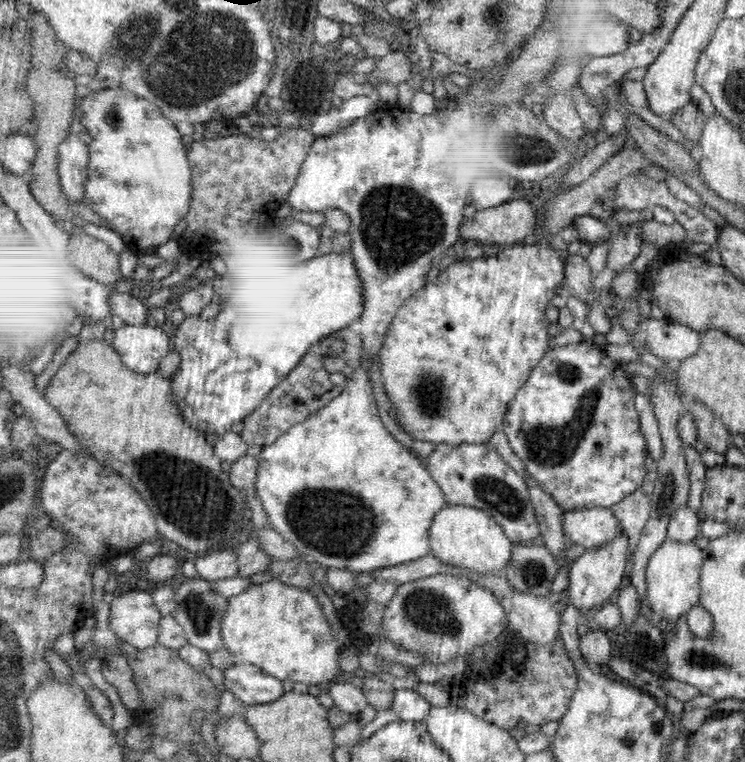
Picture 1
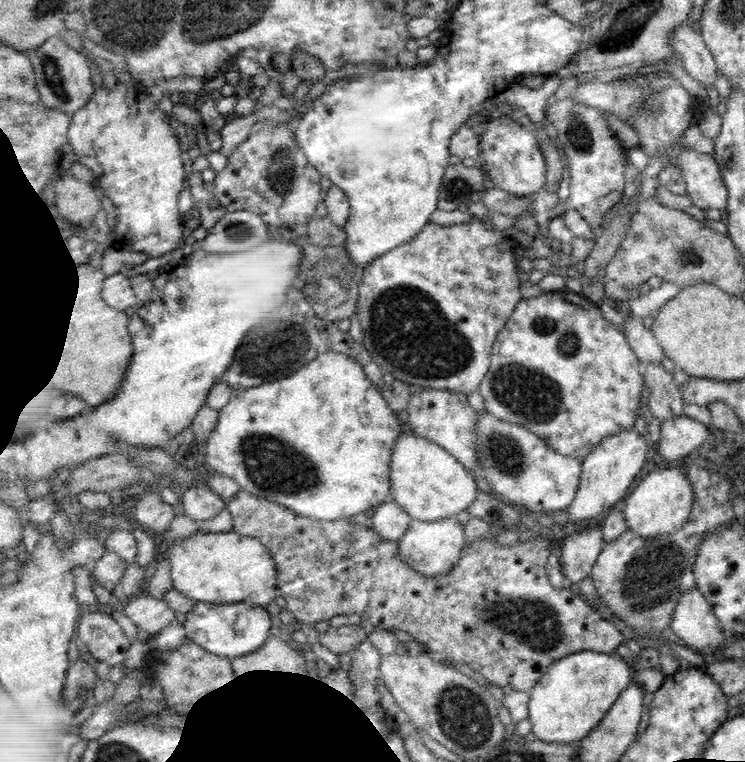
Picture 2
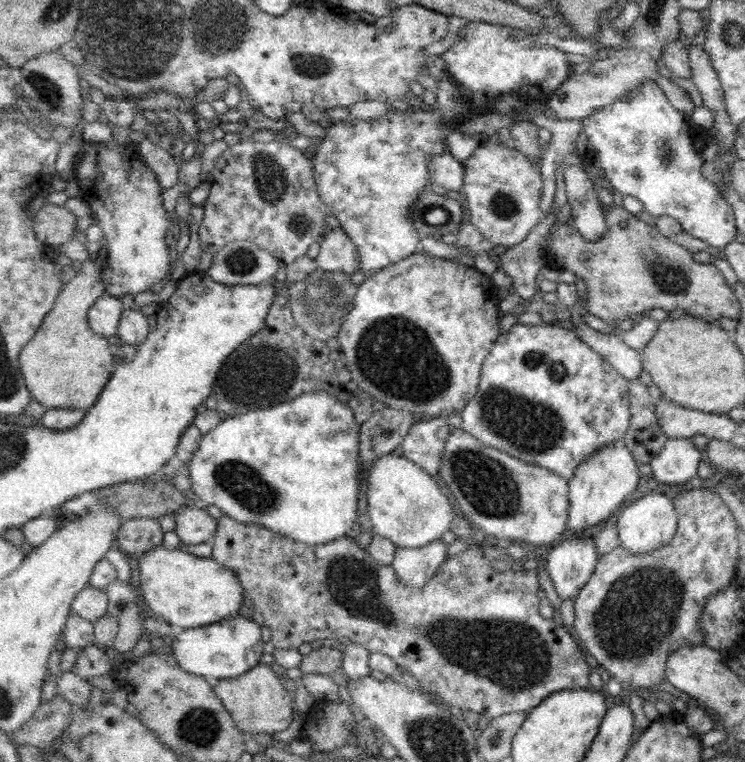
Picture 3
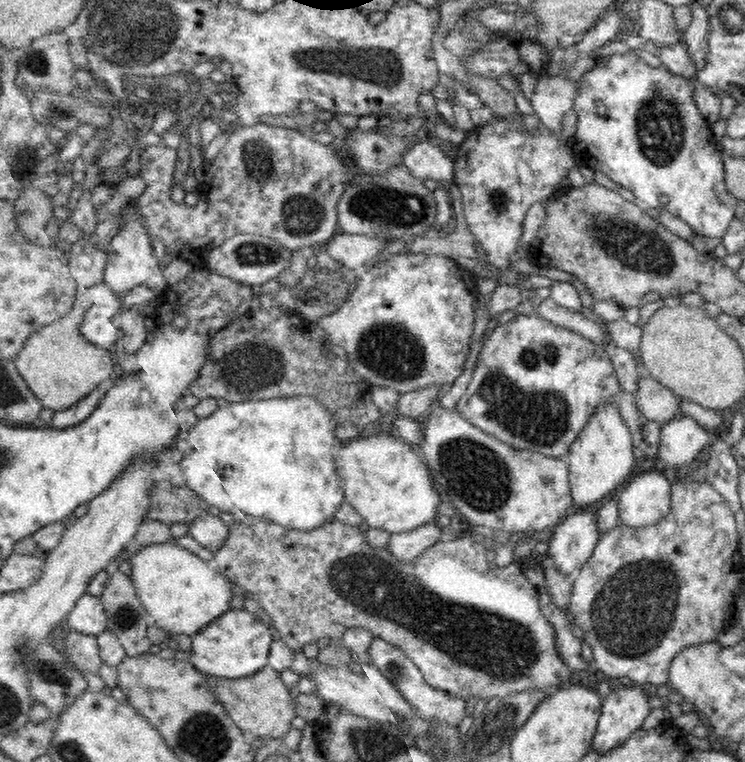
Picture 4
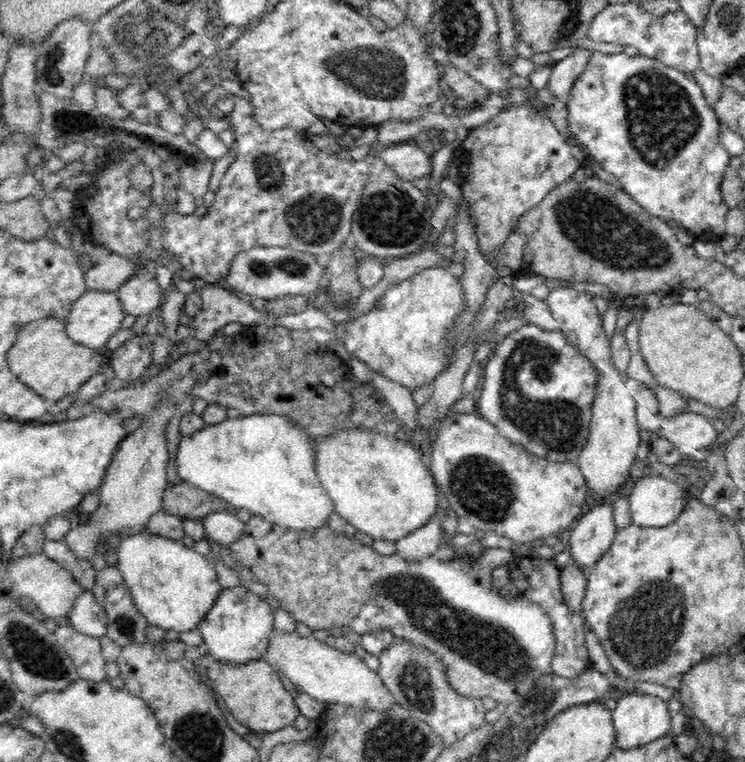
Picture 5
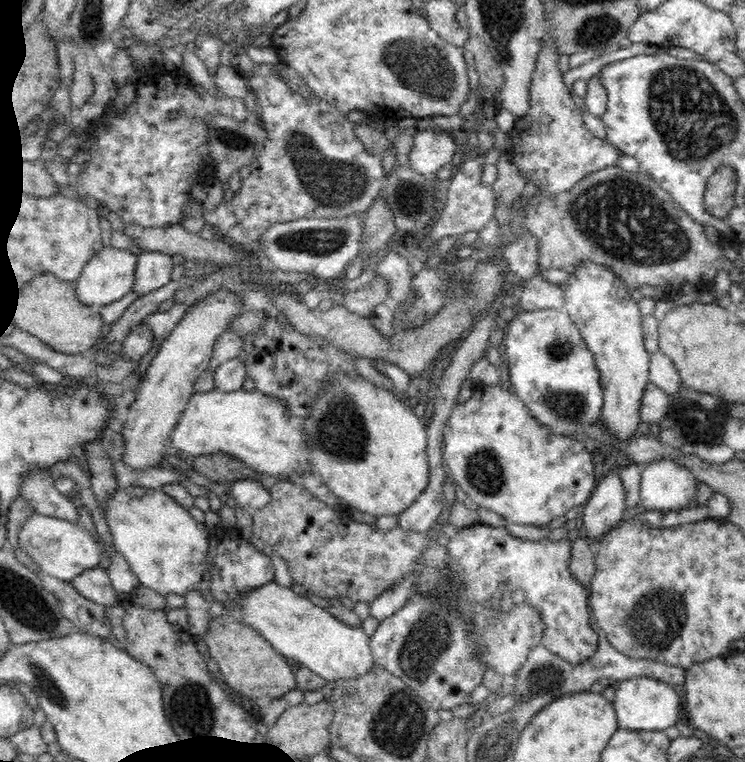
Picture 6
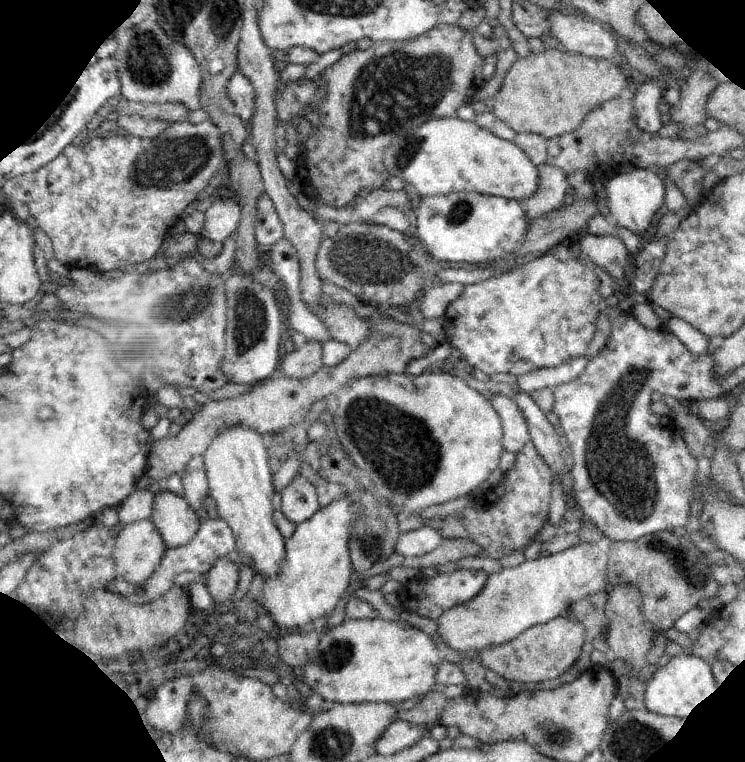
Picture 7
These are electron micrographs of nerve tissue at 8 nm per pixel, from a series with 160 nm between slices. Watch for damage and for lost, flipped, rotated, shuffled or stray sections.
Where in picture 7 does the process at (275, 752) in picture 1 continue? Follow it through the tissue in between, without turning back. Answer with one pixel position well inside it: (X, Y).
(543, 651)

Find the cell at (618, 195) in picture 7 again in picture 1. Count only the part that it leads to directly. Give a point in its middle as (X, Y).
(674, 572)

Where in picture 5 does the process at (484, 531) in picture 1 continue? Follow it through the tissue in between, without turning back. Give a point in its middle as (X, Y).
(381, 486)

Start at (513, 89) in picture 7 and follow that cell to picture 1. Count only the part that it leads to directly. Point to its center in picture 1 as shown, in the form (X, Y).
(725, 376)

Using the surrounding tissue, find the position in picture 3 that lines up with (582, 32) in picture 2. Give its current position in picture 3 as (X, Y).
(573, 65)

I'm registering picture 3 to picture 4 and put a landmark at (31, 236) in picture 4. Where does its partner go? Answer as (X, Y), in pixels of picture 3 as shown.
(27, 229)

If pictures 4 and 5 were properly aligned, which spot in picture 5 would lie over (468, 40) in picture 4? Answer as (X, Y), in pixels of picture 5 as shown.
(466, 42)

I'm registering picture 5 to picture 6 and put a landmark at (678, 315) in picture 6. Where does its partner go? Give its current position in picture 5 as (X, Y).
(649, 313)

